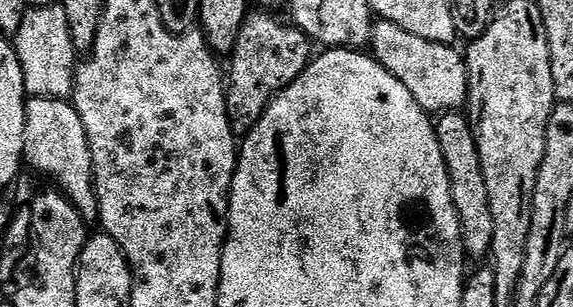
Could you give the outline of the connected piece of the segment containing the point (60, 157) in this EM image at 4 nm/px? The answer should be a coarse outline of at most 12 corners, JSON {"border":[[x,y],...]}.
{"border":[[31,96],[25,162],[84,221],[98,218],[83,121],[63,98]]}

